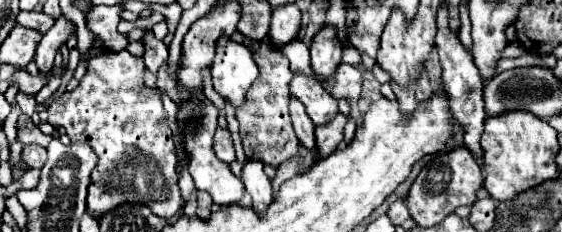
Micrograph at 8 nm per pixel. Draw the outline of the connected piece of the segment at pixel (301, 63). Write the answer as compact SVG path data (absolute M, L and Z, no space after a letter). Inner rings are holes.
M291 41L285 47L281 47L279 51L289 60L290 69L294 73L305 73L305 75L311 75L313 77L313 71L309 67L309 47L305 47L301 41L299 43L297 41ZM295 51L297 51L299 57L295 55Z

